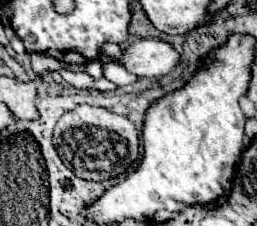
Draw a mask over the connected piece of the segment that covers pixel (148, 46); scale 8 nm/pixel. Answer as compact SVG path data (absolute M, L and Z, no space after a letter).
M140 39L122 47L122 55L116 61L138 77L160 77L176 67L178 53L160 39Z

